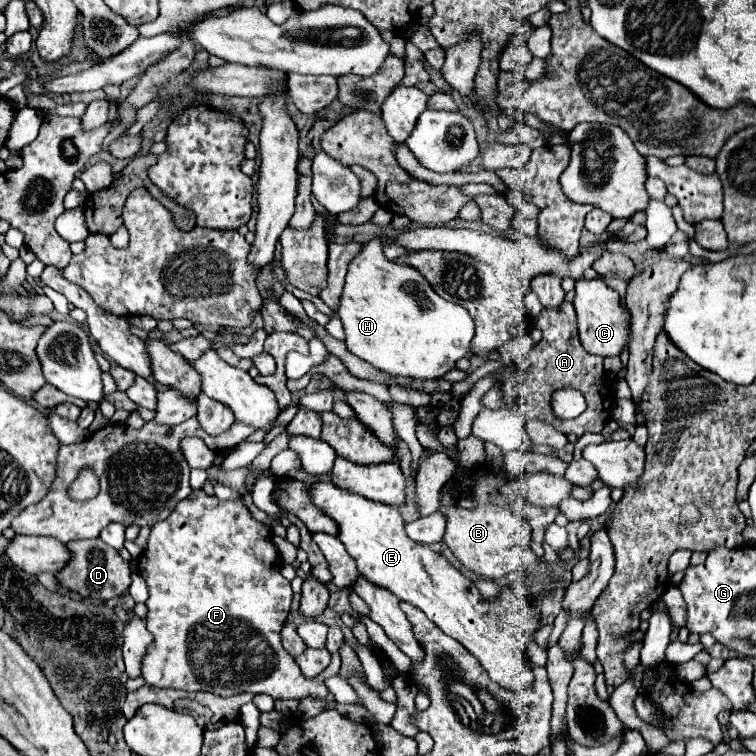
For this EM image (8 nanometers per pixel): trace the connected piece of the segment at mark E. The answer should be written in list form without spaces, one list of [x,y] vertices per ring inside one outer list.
[[[324,480],[306,482],[306,488],[308,488],[308,496],[310,496],[312,504],[338,524],[338,538],[346,546],[348,554],[356,560],[358,572],[362,576],[366,576],[370,582],[390,590],[400,600],[420,608],[440,630],[444,630],[444,634],[456,638],[466,650],[470,650],[470,654],[474,654],[480,660],[480,664],[486,668],[490,678],[494,682],[498,682],[502,688],[524,692],[532,686],[532,672],[526,664],[524,648],[526,648],[528,638],[532,638],[532,632],[536,630],[538,620],[534,616],[534,608],[528,604],[528,590],[524,586],[522,586],[522,594],[518,594],[518,590],[512,584],[512,586],[500,588],[498,600],[482,602],[476,586],[468,578],[464,578],[458,570],[454,570],[444,556],[440,556],[434,550],[430,550],[428,546],[418,544],[408,538],[408,534],[404,530],[404,518],[396,506],[368,500],[352,490],[340,488],[332,482],[324,482]]]

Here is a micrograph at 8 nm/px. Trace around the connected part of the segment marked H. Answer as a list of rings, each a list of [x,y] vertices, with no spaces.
[[[380,236],[366,242],[360,256],[350,262],[336,314],[344,324],[348,352],[388,374],[434,380],[442,378],[448,370],[452,370],[458,358],[472,356],[474,324],[468,310],[440,298],[416,268],[388,260],[382,252]]]

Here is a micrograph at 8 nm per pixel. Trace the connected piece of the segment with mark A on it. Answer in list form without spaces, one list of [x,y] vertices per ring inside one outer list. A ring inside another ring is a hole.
[[[564,302],[558,310],[544,310],[536,318],[536,328],[544,332],[542,340],[530,350],[530,354],[524,358],[524,362],[518,366],[522,378],[512,376],[502,388],[502,404],[510,410],[520,410],[526,420],[538,418],[546,424],[552,424],[562,434],[576,434],[582,436],[584,432],[602,432],[614,398],[612,390],[608,394],[608,386],[604,384],[604,368],[602,368],[602,356],[594,356],[584,350],[584,346],[578,340],[576,330],[576,312],[574,306]],[[558,388],[576,388],[586,398],[586,410],[574,418],[574,420],[562,420],[552,412],[552,394]]]

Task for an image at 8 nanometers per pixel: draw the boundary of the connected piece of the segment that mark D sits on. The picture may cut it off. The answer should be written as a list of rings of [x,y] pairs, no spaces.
[[[100,538],[94,540],[74,540],[68,542],[68,548],[72,552],[72,560],[68,562],[68,568],[58,572],[58,582],[70,590],[80,592],[86,598],[100,598],[110,600],[114,596],[120,596],[130,586],[130,568],[128,562],[124,562],[112,546],[102,542]]]

